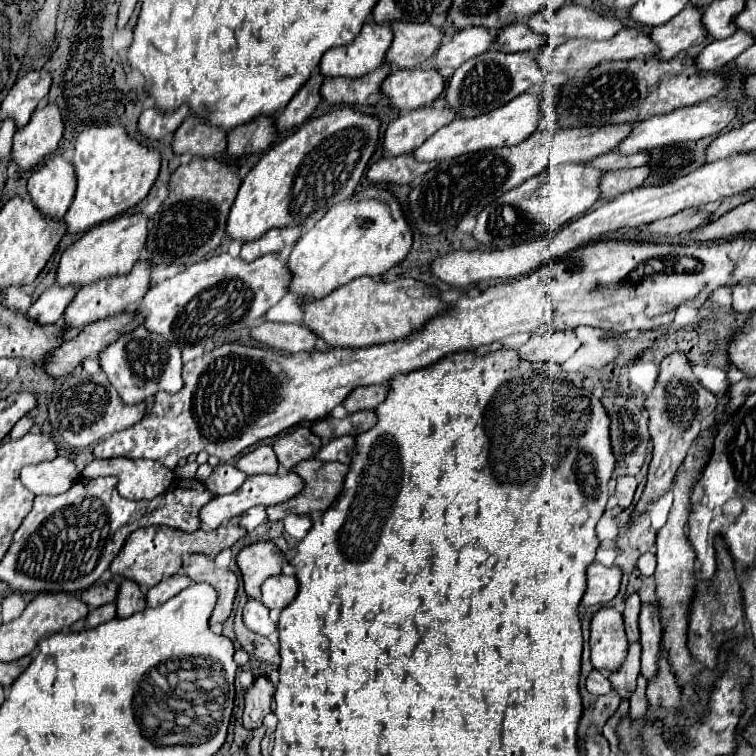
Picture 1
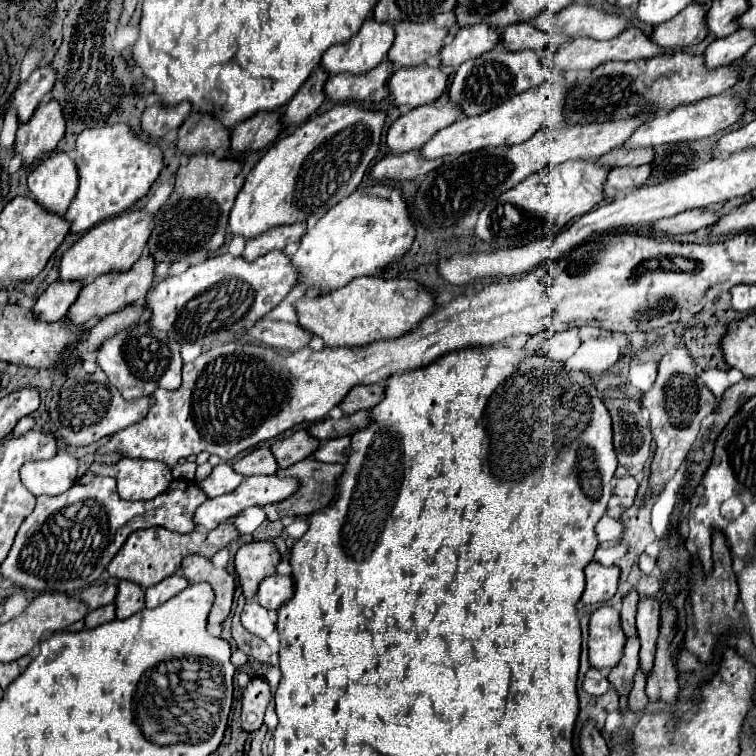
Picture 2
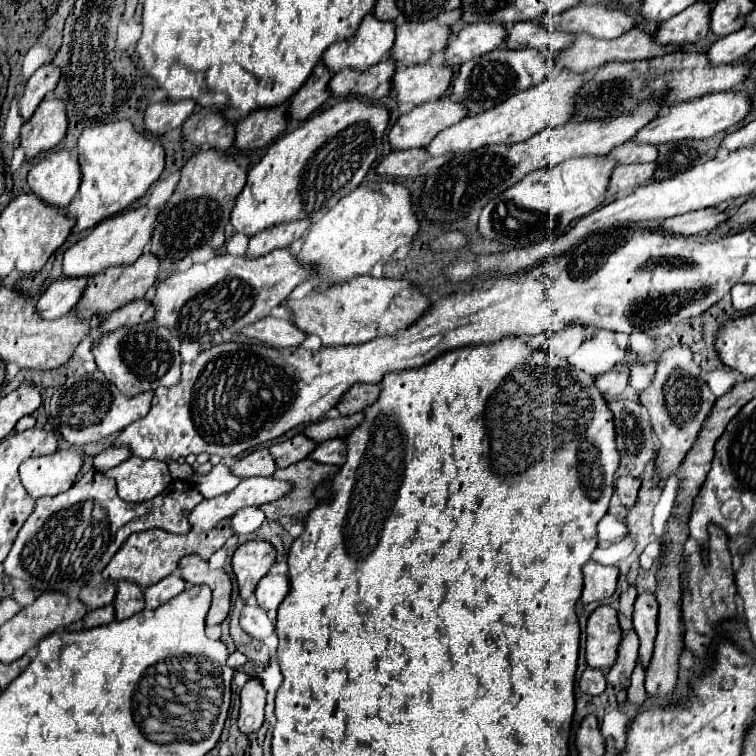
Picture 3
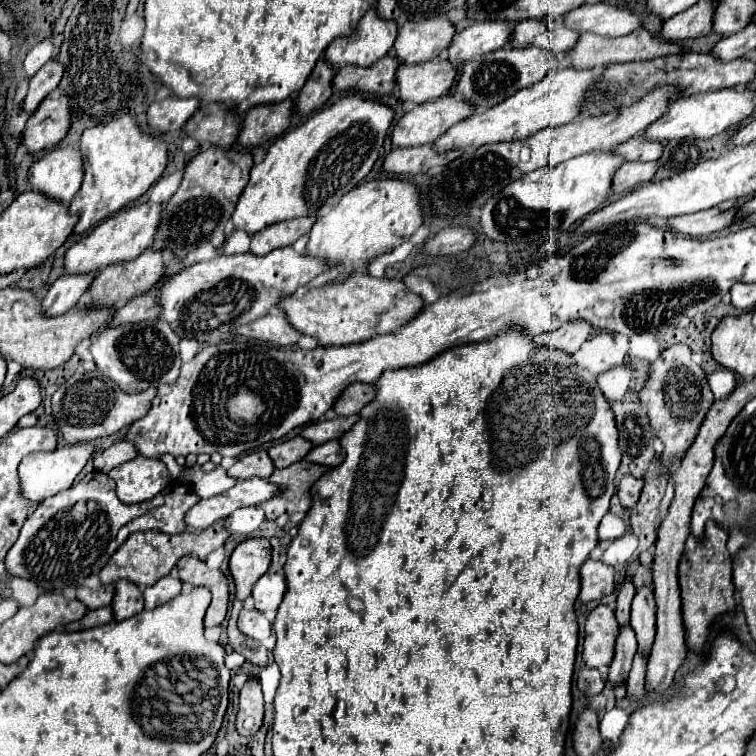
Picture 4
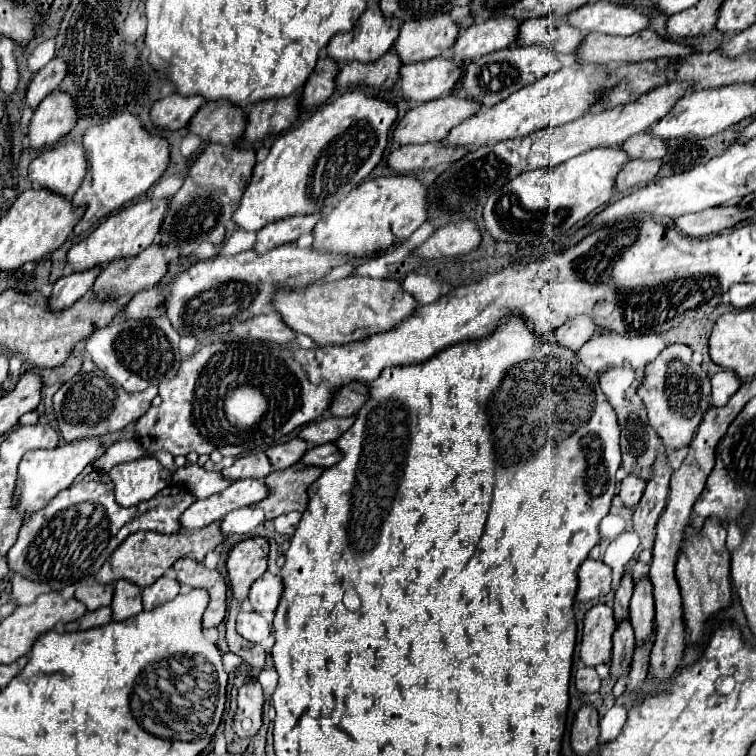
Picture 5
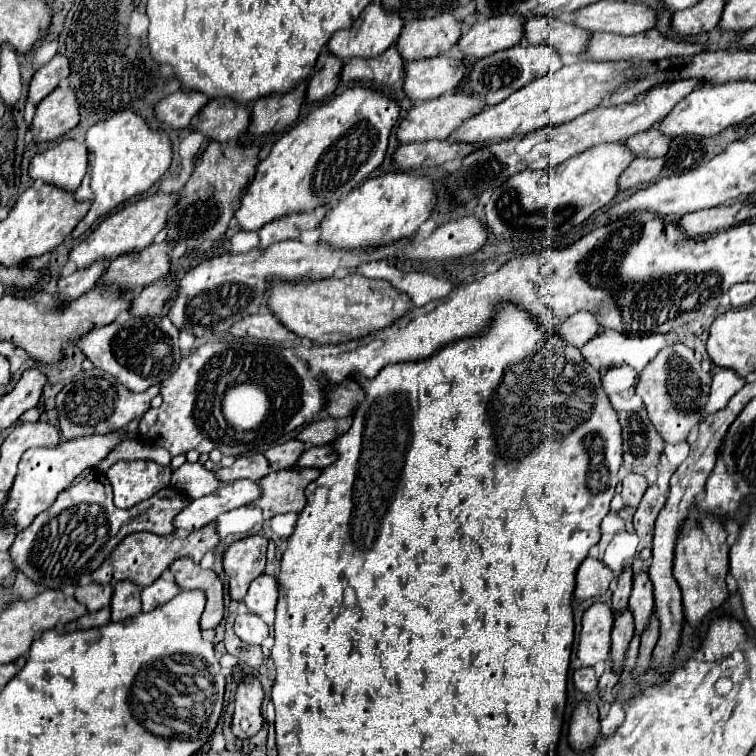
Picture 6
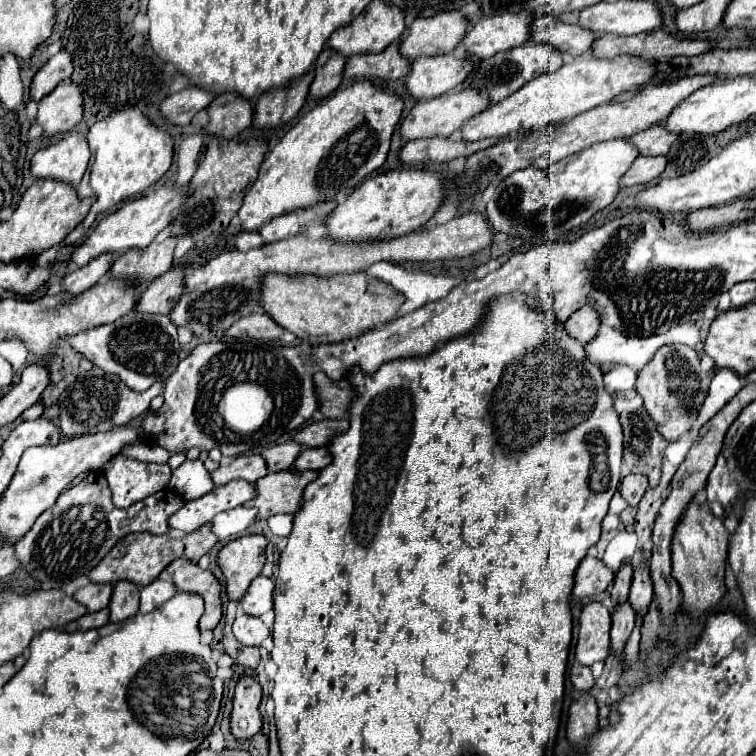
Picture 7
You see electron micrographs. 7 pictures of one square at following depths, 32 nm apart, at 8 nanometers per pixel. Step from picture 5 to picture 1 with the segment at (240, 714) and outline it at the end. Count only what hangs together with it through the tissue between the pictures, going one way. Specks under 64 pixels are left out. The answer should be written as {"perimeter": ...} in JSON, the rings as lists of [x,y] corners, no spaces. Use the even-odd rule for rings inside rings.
{"perimeter":[[[260,676],[256,678],[254,686],[246,692],[246,708],[244,708],[244,726],[248,730],[254,730],[262,726],[264,716],[270,712],[270,704],[274,698],[274,684],[270,678]]]}

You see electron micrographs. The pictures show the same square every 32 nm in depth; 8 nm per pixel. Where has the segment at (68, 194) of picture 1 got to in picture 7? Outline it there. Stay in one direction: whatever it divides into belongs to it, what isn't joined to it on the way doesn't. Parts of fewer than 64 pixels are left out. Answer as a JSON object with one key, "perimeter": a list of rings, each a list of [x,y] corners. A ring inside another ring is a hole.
{"perimeter":[[[70,134],[50,146],[38,150],[30,162],[32,176],[44,180],[54,178],[70,186],[78,186],[90,160],[88,144],[82,136]]]}

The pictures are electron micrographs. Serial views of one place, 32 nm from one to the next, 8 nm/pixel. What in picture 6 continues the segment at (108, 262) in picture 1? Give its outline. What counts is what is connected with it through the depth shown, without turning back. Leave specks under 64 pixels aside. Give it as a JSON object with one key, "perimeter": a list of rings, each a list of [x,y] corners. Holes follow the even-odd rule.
{"perimeter":[[[152,194],[134,204],[126,204],[122,210],[104,218],[100,222],[100,226],[86,240],[76,244],[70,250],[68,260],[74,262],[78,270],[82,270],[82,268],[88,268],[90,264],[94,264],[96,260],[110,260],[110,258],[142,252],[146,246],[152,244],[154,236],[164,228],[164,220],[168,216],[168,210],[174,208],[174,202],[176,202],[176,194],[160,194],[160,196]]]}

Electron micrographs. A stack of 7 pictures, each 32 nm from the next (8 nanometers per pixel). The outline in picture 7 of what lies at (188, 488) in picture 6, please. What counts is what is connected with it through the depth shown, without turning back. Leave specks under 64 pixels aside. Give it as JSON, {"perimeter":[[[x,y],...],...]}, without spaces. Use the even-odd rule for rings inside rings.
{"perimeter":[[[202,460],[184,462],[176,472],[172,472],[170,488],[176,490],[184,500],[196,500],[216,488],[210,472],[204,468]]]}

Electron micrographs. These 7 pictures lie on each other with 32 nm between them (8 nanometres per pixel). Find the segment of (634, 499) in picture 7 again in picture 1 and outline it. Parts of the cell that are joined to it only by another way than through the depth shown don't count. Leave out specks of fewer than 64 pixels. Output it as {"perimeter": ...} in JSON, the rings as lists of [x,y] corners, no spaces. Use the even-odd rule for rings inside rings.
{"perimeter":[[[620,476],[620,478],[616,480],[614,496],[618,498],[620,508],[628,508],[628,506],[632,504],[632,498],[634,498],[636,486],[638,486],[638,480],[636,480],[634,476]]]}

